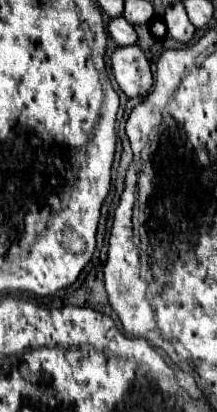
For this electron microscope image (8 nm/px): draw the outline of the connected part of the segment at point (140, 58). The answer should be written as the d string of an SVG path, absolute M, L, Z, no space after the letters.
M137 45L119 47L111 55L111 69L117 85L129 99L143 97L151 89L153 75L151 75L149 59Z

